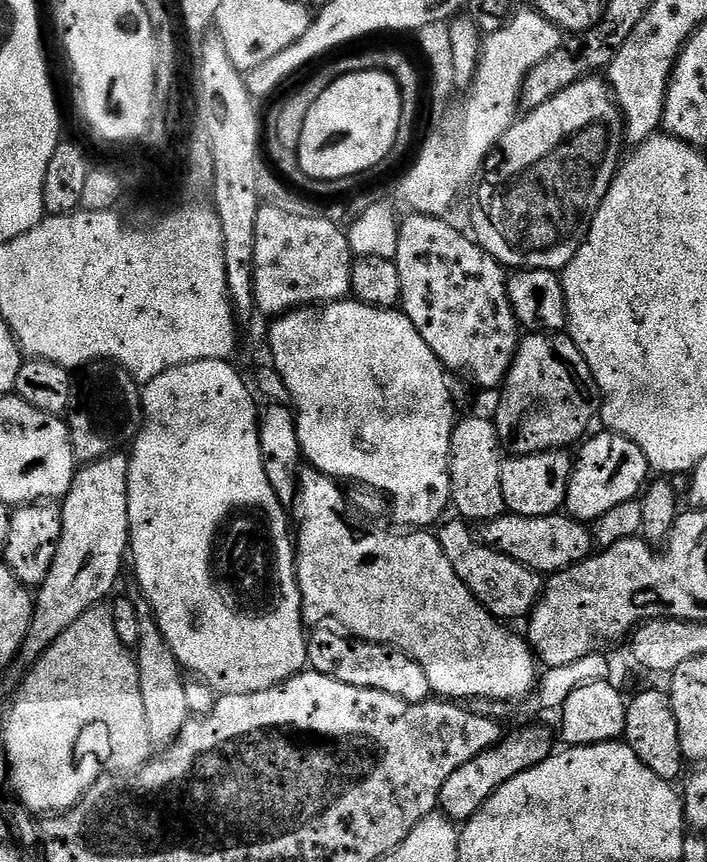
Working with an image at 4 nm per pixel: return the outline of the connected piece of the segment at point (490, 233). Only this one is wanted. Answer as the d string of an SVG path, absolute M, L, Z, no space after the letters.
M589 78L580 80L574 86L562 90L562 94L554 94L554 98L550 98L550 102L544 103L543 106L538 106L538 110L521 115L516 123L510 126L510 130L506 130L506 134L500 139L498 148L499 151L504 151L504 157L492 169L489 167L474 184L476 197L472 200L471 235L488 255L509 269L537 268L538 270L550 270L559 273L571 262L574 254L578 254L578 250L584 245L584 239L588 236L594 214L598 210L602 198L606 198L608 187L612 184L612 178L616 175L616 170L622 163L620 151L626 148L626 137L624 135L624 118L620 114L620 107L616 105L616 101L603 79Z

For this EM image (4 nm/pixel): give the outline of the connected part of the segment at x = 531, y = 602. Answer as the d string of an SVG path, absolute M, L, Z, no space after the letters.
M455 519L450 521L449 524L447 522L441 523L438 528L438 539L442 546L442 554L446 554L450 566L454 566L454 574L458 574L458 578L462 578L462 582L468 587L470 594L474 594L474 598L478 603L490 615L495 616L497 620L512 622L508 620L522 619L521 621L523 621L540 600L540 594L544 591L546 583L545 577L541 573L532 571L531 568L522 566L522 562L514 562L514 558L502 554L497 548L488 547L477 533L475 536L468 529L471 527L463 519Z

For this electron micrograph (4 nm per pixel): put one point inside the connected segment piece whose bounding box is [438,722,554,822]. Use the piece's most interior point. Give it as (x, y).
(470, 786)

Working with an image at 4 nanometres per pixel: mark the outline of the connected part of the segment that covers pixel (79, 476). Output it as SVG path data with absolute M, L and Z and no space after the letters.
M113 454L103 456L101 460L85 463L77 471L72 480L70 490L59 505L62 514L62 534L58 542L58 550L54 556L54 566L46 576L46 582L40 584L34 596L34 611L32 625L24 643L23 655L25 657L39 658L43 656L53 642L82 614L101 603L103 596L113 595L112 587L120 576L120 571L126 568L126 557L130 552L128 539L128 456Z

